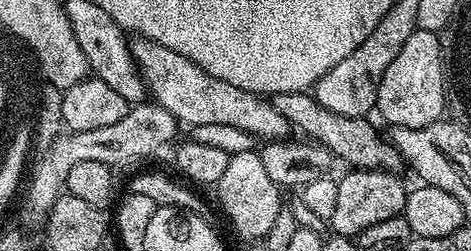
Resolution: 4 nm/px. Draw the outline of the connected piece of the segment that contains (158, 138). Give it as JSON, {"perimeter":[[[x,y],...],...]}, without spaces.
{"perimeter":[[[152,100],[130,105],[127,116],[115,124],[107,124],[104,128],[91,128],[91,132],[65,132],[45,150],[45,155],[37,162],[33,175],[28,175],[27,184],[32,189],[32,207],[37,216],[44,215],[53,206],[53,201],[60,198],[67,180],[67,172],[80,164],[82,160],[99,160],[99,164],[107,164],[120,168],[124,162],[133,162],[136,158],[149,158],[156,150],[164,148],[179,129],[177,118]]]}

